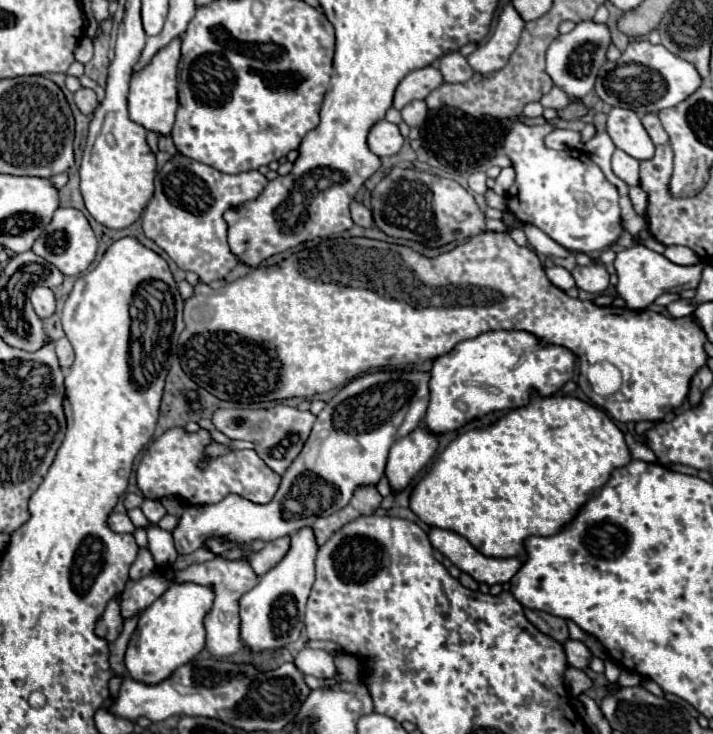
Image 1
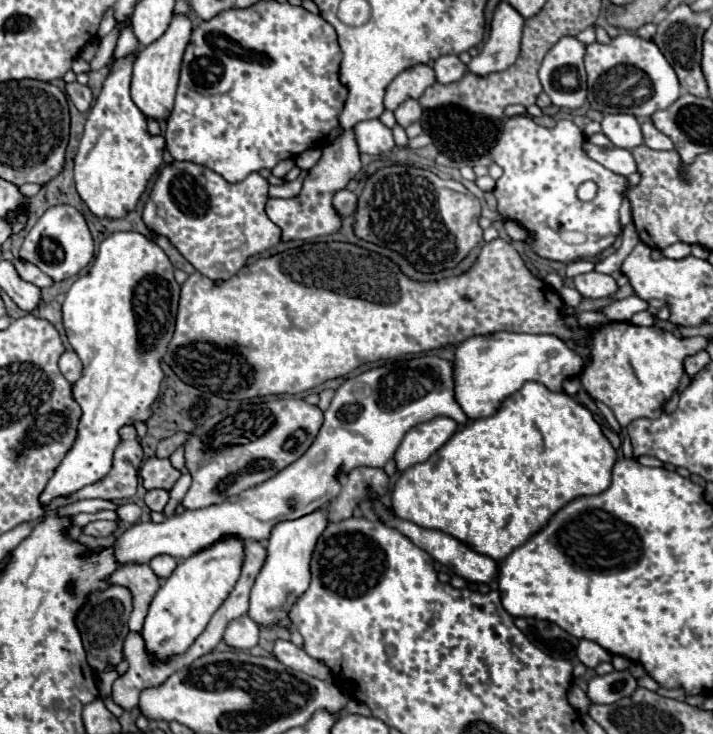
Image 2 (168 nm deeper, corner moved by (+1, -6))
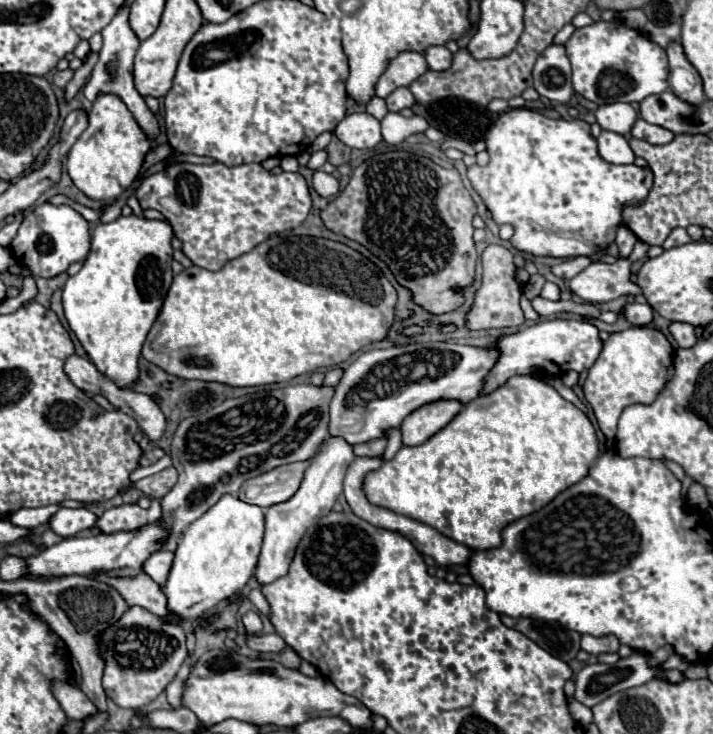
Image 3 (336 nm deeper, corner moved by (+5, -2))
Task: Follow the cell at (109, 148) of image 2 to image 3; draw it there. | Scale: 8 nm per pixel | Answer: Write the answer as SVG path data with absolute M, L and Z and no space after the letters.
M99 94L89 110L89 126L67 154L67 172L73 184L91 200L113 202L133 184L149 150L149 136L137 124L123 100L115 94Z

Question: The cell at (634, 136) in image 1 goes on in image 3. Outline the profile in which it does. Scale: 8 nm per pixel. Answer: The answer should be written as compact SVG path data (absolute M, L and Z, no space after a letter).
M617 102L617 104L599 106L595 112L595 118L603 130L611 130L611 132L617 132L621 136L627 136L631 132L631 126L637 120L637 114L635 114L631 104Z

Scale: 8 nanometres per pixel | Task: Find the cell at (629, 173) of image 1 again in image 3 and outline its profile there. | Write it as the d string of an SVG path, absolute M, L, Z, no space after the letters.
M603 130L601 136L597 138L597 144L599 144L599 156L611 164L633 164L635 162L635 154L629 148L625 136L621 134Z

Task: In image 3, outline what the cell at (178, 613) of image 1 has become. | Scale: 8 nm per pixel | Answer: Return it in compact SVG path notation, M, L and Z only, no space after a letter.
M223 496L209 512L197 518L179 538L175 560L167 582L161 586L167 598L163 622L179 624L179 618L193 622L221 600L241 592L253 574L263 540L263 508L241 502L237 496Z

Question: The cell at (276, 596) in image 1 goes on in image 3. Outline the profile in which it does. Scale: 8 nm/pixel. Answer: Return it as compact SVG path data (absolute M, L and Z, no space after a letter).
M327 438L323 446L317 450L311 466L307 468L303 484L295 492L295 496L283 504L275 504L265 510L265 538L253 572L259 586L267 586L283 578L283 574L287 574L291 566L291 558L295 556L295 546L299 544L307 528L315 526L319 518L327 516L333 510L337 496L343 492L343 474L347 472L347 466L353 460L355 460L353 448L343 438Z

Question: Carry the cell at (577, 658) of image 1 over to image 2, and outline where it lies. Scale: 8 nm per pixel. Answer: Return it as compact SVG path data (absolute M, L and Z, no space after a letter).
M581 640L579 648L577 648L577 658L587 668L595 668L599 662L609 662L613 656L605 648L601 648L599 644L595 644L591 640Z

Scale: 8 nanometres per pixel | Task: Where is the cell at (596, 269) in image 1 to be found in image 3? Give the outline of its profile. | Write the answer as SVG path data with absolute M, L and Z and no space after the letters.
M637 242L631 256L625 260L617 260L615 264L589 264L569 282L571 292L593 304L609 302L625 294L641 294L641 290L631 282L631 264L645 258L647 250L649 245Z

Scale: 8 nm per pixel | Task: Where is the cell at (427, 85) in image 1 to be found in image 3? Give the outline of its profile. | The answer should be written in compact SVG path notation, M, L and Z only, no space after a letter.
M401 52L397 58L393 58L385 70L385 74L379 78L375 86L375 94L379 98L387 98L391 90L397 90L401 86L409 86L415 82L415 78L423 76L427 72L425 56L419 52Z

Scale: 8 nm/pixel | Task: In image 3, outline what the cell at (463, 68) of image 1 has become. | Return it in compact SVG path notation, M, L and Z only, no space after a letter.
M431 46L425 50L425 58L431 70L435 72L445 72L451 68L453 62L453 54L445 48L445 46Z

